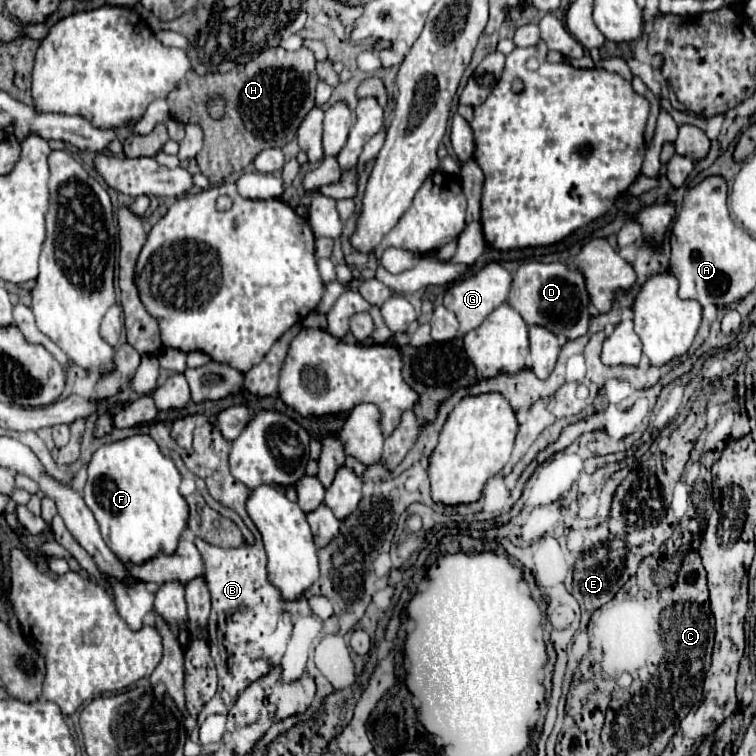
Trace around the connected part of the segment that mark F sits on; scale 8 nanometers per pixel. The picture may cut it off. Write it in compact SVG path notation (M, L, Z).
M133 435L127 439L111 441L107 445L101 445L89 465L87 465L87 483L83 491L83 499L91 513L95 515L101 535L109 549L121 559L121 561L131 561L131 563L145 563L153 559L159 551L163 553L173 553L177 547L177 541L181 537L181 531L187 525L189 509L185 499L179 493L179 483L181 475L171 461L171 457L165 457L155 439L151 435Z

